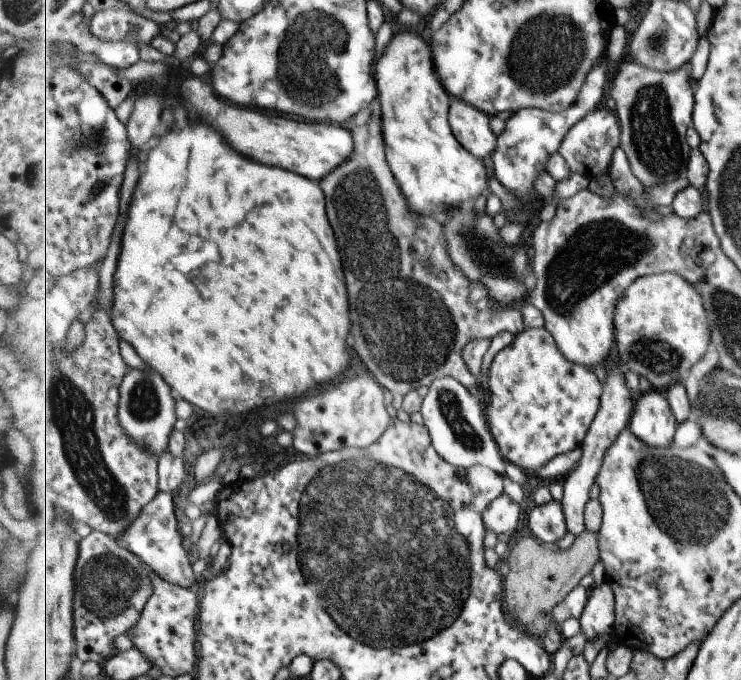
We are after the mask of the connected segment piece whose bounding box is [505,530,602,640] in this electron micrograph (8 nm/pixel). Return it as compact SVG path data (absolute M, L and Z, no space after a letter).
M521 531L509 544L505 561L509 565L506 580L506 601L509 616L517 622L518 626L525 628L526 632L539 639L552 629L553 608L567 598L572 590L579 584L583 576L591 573L594 566L600 561L602 554L599 544L599 533L585 531L574 536L572 544L560 551L547 550L542 541L531 533Z

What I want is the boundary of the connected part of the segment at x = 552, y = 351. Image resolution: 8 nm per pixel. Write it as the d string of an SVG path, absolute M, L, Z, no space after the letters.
M528 328L521 334L516 335L515 340L504 349L501 349L493 359L490 371L488 372L488 390L489 390L489 403L486 406L485 413L488 420L491 432L501 449L502 455L505 460L517 465L527 475L532 474L537 468L545 466L549 460L557 458L559 454L567 454L575 448L581 448L583 441L586 440L587 433L590 432L591 425L594 424L594 418L598 414L598 410L602 404L602 394L604 391L604 384L597 378L597 374L593 369L580 365L576 362L571 362L558 347L558 343L554 339L554 334L550 330L543 328Z

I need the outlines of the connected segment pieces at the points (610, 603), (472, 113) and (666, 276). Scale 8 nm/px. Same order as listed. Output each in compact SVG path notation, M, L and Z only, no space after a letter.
M609 583L594 585L590 589L589 602L580 621L587 641L601 634L613 635L616 628L616 596Z
M454 97L450 102L450 123L459 142L462 142L462 145L477 158L485 160L498 148L498 136L491 128L491 116L471 103Z
M669 272L638 278L626 290L615 309L614 328L618 362L648 378L660 392L685 380L689 370L710 351L713 338L701 292L680 274Z

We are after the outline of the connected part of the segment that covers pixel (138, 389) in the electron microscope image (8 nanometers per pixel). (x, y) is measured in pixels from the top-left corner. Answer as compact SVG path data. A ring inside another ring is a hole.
M129 368L123 379L119 420L127 434L148 453L163 456L170 446L170 436L178 418L177 396L166 378L155 368Z

